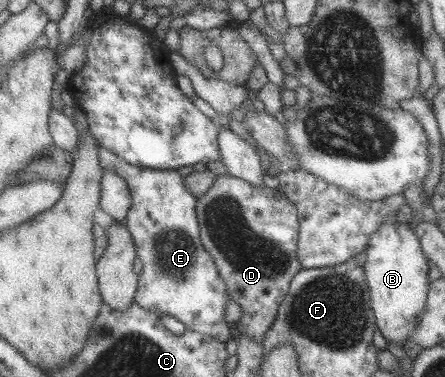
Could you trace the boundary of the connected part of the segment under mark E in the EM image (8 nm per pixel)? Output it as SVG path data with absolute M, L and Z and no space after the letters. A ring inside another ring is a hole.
M97 146L99 156L99 167L104 172L115 172L125 179L132 198L131 206L123 221L127 228L133 245L135 245L135 256L141 262L141 273L137 276L137 288L134 301L141 308L153 312L159 316L171 315L183 323L185 329L210 336L219 342L226 342L229 336L229 328L224 320L225 306L229 298L229 292L218 275L218 270L211 255L203 248L200 242L197 217L195 216L195 200L188 189L183 185L183 178L175 169L158 170L132 166L106 148Z

